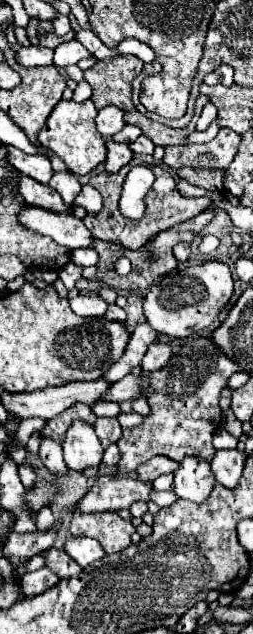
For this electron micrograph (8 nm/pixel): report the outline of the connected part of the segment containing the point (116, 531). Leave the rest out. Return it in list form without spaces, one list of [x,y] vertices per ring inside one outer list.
[[[74,512],[70,524],[72,536],[88,536],[98,540],[106,554],[122,552],[128,548],[132,544],[134,532],[136,528],[128,520],[122,520],[116,512]]]

